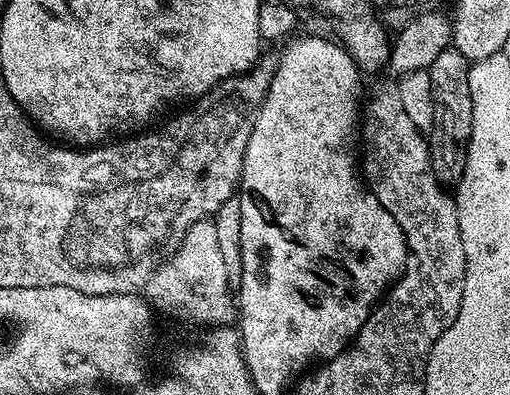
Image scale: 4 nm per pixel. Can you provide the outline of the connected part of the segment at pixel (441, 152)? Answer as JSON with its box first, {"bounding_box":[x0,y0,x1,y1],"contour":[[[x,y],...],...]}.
{"bounding_box":[427,49,473,185],"contour":[[[448,49],[439,53],[433,65],[427,68],[433,101],[433,121],[429,132],[431,167],[443,185],[458,184],[465,169],[467,142],[473,129],[473,93],[469,93],[468,66],[469,61],[459,51]]]}

